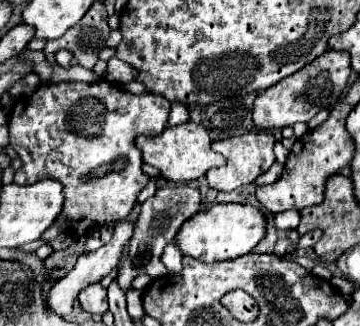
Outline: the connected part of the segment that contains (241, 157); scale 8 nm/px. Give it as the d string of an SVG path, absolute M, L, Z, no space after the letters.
M251 132L251 134L243 134L243 136L213 142L213 150L221 152L227 158L227 164L221 166L221 168L207 170L205 180L207 180L209 188L215 188L219 192L231 192L235 188L241 188L241 186L247 186L247 184L255 182L257 176L261 176L275 162L273 144L275 144L275 138L273 138L271 132Z

